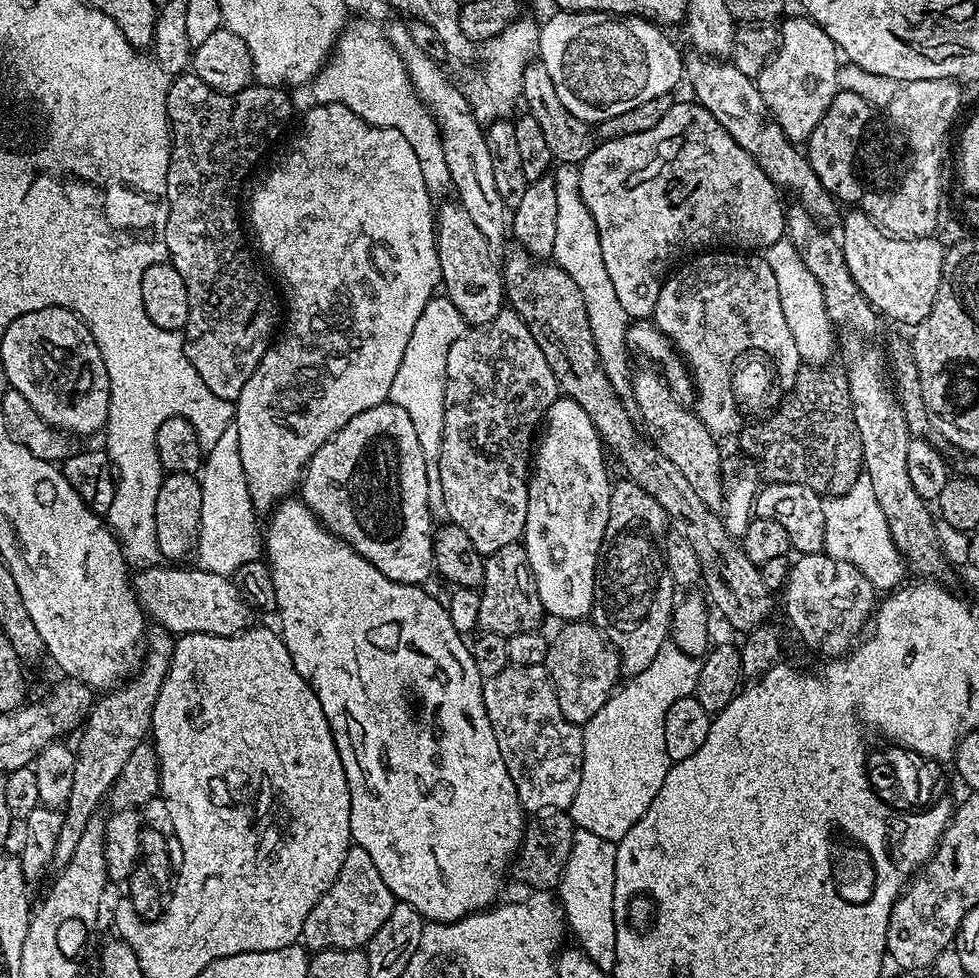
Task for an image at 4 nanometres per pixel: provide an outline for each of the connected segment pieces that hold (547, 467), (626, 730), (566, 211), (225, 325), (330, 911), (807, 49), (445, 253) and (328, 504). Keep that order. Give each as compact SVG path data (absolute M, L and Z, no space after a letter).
M568 396L557 398L548 407L534 448L534 459L530 464L522 543L530 558L545 613L549 617L557 616L560 622L582 620L592 615L592 603L596 597L596 565L606 534L606 522L610 518L610 498L614 487L613 481L608 481L608 472L604 469L604 454L606 456L606 445L600 439L594 422L590 422L590 414L586 414L586 410L582 410L582 406L578 406L578 402Z
M671 642L665 644L662 650L658 650L654 662L650 662L650 666L646 666L646 670L642 670L642 674L631 677L627 681L628 685L625 688L624 685L617 687L611 698L602 706L602 710L598 710L598 714L594 714L594 718L590 718L590 722L583 725L584 757L582 758L582 782L578 782L578 794L574 794L574 802L570 809L573 825L577 829L588 830L593 834L598 834L599 838L619 842L630 830L630 826L634 826L634 822L638 822L638 818L642 818L642 814L646 814L650 802L654 802L654 794L658 794L658 790L662 790L662 782L666 782L666 774L670 767L668 751L666 750L666 734L664 733L666 710L670 710L670 706L674 706L674 702L678 702L678 698L686 698L695 693L696 683L700 677L700 665L701 661L697 657L686 654L678 645Z
M557 183L558 194L558 230L551 259L578 285L582 290L582 299L586 302L586 314L590 318L590 334L594 334L594 346L598 350L598 358L602 370L610 377L617 392L622 398L631 397L632 376L628 372L627 345L630 318L626 310L622 310L622 302L618 302L618 293L610 282L610 274L606 271L606 262L602 262L602 242L598 242L598 230L594 226L594 218L590 210L582 202L579 183Z
M253 82L241 92L229 96L221 92L220 112L236 112L236 132L232 132L232 128L220 128L220 160L184 160L184 176L188 176L188 184L172 184L166 246L168 260L186 282L186 294L190 302L188 324L182 329L186 337L184 352L190 358L194 370L198 370L198 378L206 382L210 394L235 402L242 394L242 386L250 382L250 374L254 374L258 362L273 343L282 316L281 305L280 308L276 305L275 290L268 285L267 278L260 273L259 266L248 253L248 244L240 229L242 208L236 205L236 195L240 192L244 175L259 162L260 155L271 146L272 140L279 138L288 119L294 116L294 109L292 97L283 87L272 88L268 84Z
M355 846L349 847L342 862L342 870L338 870L338 878L332 883L330 890L326 890L322 898L318 898L314 910L306 914L306 922L302 926L303 947L308 950L363 949L378 926L382 926L382 922L390 918L390 910L397 903L386 882L382 882L382 874L378 874L378 866L374 866L370 854Z
M799 15L782 24L784 33L775 56L768 61L762 74L754 77L762 102L766 102L786 138L797 146L803 145L810 134L814 134L814 126L822 122L822 114L826 114L840 87L836 44L824 31L817 30L816 24L807 15Z
M459 202L444 204L441 208L439 205L435 209L434 219L443 295L450 302L454 302L465 325L483 328L484 325L494 322L494 318L498 318L498 314L506 307L501 265L490 258L486 240Z
M385 402L350 418L346 426L339 428L318 449L304 469L302 499L333 536L346 541L354 551L362 554L362 558L382 570L386 578L403 584L423 585L424 579L434 572L434 523L428 509L428 463L429 457L422 452L410 414L406 414L402 406Z

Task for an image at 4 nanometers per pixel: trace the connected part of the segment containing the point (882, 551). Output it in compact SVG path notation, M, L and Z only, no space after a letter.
M860 475L854 486L846 490L846 494L825 499L824 513L826 514L824 552L827 556L842 562L850 562L850 566L862 570L862 574L866 574L866 578L878 590L895 589L905 579L904 557L896 548L894 538L890 534L890 526L886 526L886 514L882 514L882 506L878 506L878 498L874 498L874 489L870 486L868 476Z

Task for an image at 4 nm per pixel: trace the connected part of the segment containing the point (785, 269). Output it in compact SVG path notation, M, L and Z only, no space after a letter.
M785 238L774 242L766 249L766 259L770 270L774 270L774 278L778 282L778 298L782 298L782 314L786 314L786 322L796 333L796 343L807 361L817 361L827 365L832 351L837 351L838 336L826 310L826 298L822 286L804 261L801 249L795 248L791 240Z

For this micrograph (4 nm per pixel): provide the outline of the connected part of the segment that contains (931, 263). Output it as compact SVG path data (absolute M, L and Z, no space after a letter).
M848 210L844 216L844 236L839 237L840 249L846 258L846 270L850 270L850 278L858 282L858 290L872 303L881 317L889 316L900 324L915 326L925 320L934 310L934 302L938 298L938 288L942 282L945 249L932 236L919 236L913 240L899 240L882 231L863 210Z

